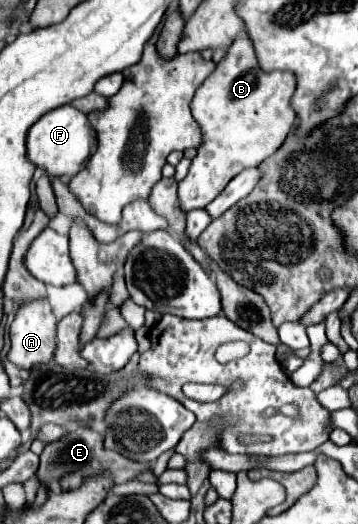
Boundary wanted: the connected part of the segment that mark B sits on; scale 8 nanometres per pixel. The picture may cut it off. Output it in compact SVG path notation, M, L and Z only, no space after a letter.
M235 39L229 47L225 59L217 65L217 69L205 79L203 87L197 89L191 111L195 121L201 125L203 141L197 149L197 157L193 157L189 175L179 183L179 209L187 215L193 209L203 209L211 203L223 189L229 179L239 175L243 169L259 167L261 161L271 157L285 141L287 133L295 125L297 113L291 107L291 97L295 93L297 77L291 71L263 71L257 63L253 43L249 39Z

